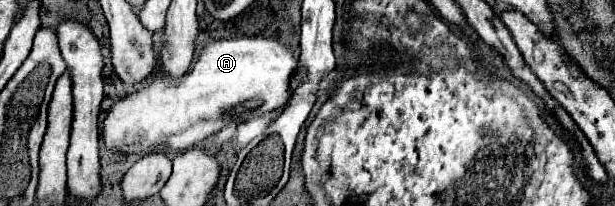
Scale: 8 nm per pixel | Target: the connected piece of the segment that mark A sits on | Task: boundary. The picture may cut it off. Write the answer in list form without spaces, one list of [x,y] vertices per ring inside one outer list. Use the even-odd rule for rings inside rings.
[[[273,37],[213,41],[205,45],[199,59],[179,81],[151,77],[145,89],[117,101],[102,124],[104,143],[113,151],[125,153],[143,149],[183,152],[223,129],[235,119],[235,111],[237,119],[243,121],[283,107],[291,97],[291,79],[299,67],[299,57],[293,55],[291,47]]]

